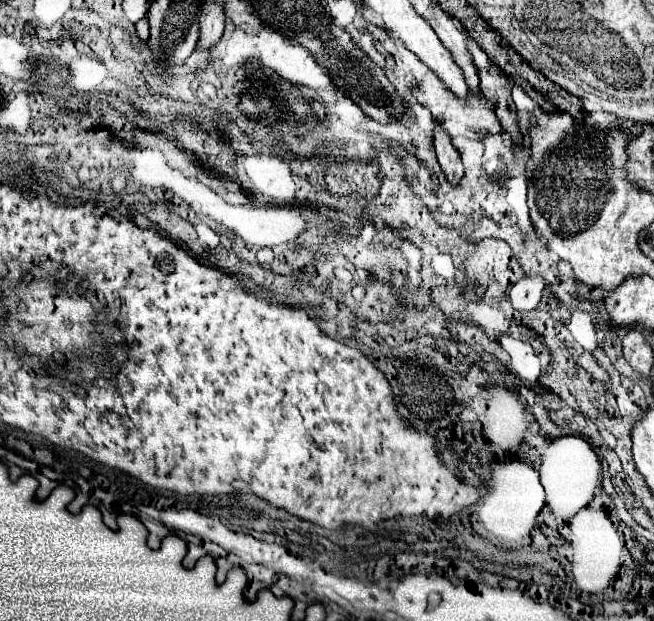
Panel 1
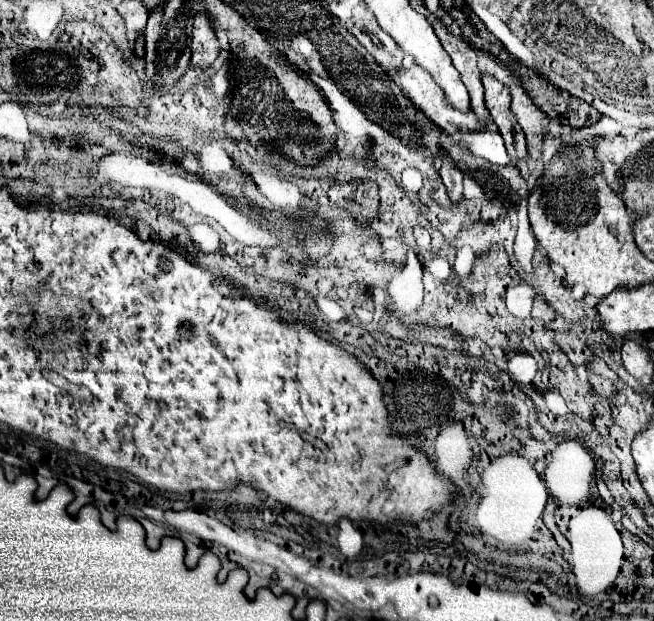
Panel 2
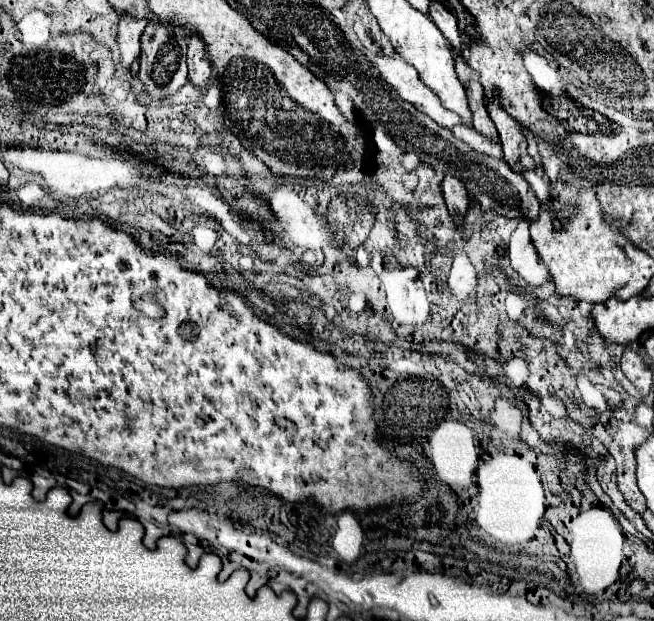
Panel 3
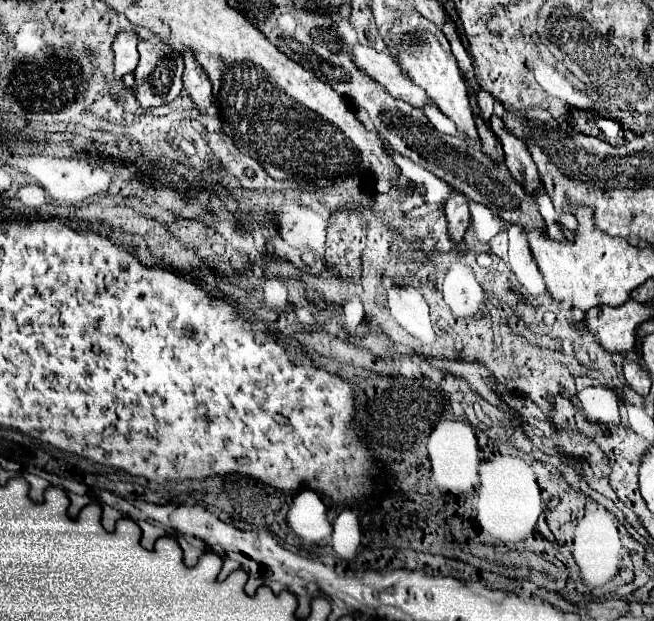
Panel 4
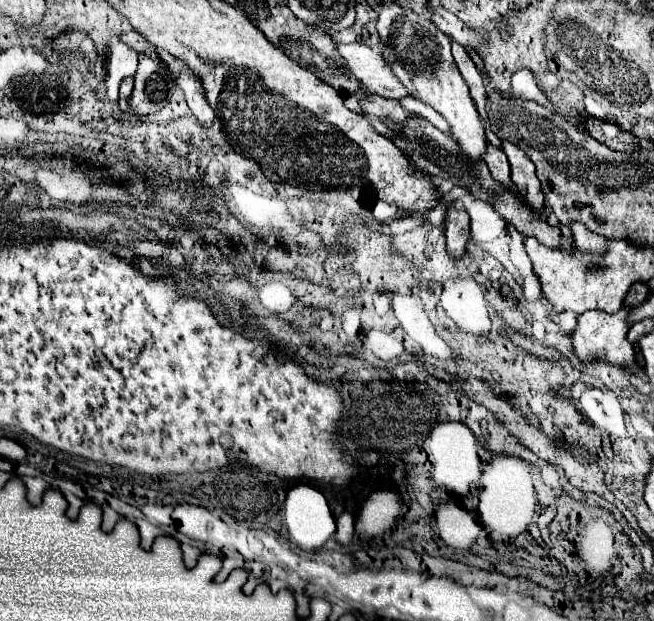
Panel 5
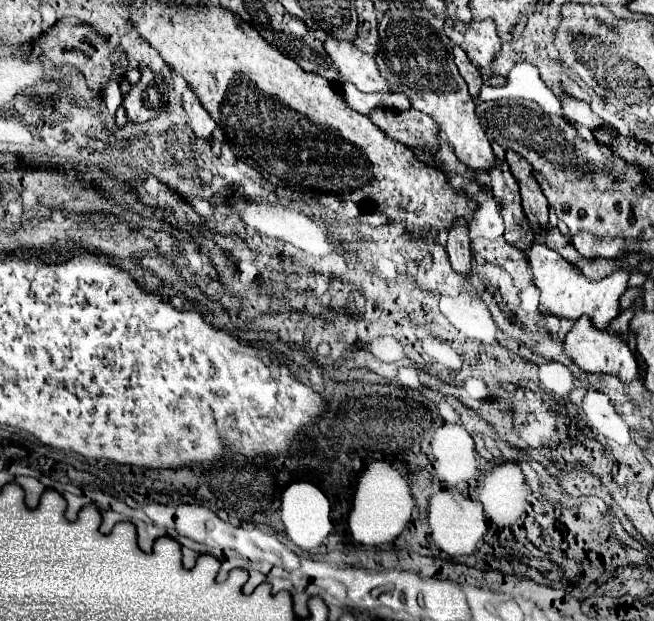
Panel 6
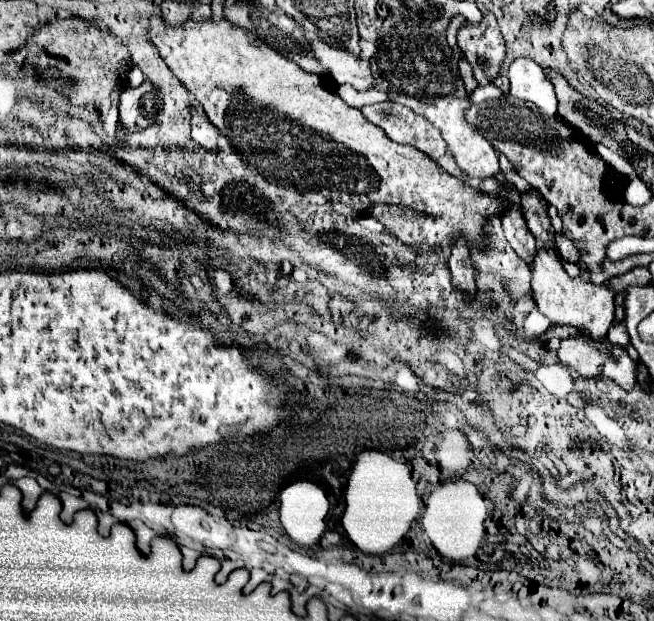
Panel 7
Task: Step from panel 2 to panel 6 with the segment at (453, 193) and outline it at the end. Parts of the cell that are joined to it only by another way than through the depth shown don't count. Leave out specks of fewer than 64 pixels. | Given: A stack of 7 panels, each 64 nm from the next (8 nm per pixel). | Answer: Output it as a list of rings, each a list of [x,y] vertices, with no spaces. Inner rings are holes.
[[[456,220],[456,224],[448,232],[446,252],[450,256],[450,264],[458,274],[470,276],[472,252],[470,252],[470,238],[468,238],[468,224],[464,220]]]

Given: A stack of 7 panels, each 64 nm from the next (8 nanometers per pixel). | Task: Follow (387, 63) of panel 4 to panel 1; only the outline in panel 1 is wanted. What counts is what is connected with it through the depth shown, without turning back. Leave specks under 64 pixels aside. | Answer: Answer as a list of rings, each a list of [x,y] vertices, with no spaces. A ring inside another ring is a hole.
[[[428,72],[420,80],[420,84],[412,86],[412,94],[418,98],[418,102],[424,108],[428,108],[432,112],[434,120],[444,128],[444,132],[450,138],[466,136],[466,138],[482,140],[486,134],[502,132],[500,122],[496,120],[496,114],[494,114],[494,104],[490,100],[486,100],[484,96],[472,96],[472,94],[468,94],[468,100],[456,100],[456,96],[452,96],[452,92],[448,92],[448,88],[432,72]]]

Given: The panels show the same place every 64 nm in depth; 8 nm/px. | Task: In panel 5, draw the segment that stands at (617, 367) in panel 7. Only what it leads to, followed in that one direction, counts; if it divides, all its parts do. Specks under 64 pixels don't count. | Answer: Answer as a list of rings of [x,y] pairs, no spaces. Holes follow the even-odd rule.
[[[622,308],[616,312],[616,316],[600,316],[600,312],[584,312],[578,316],[576,328],[572,332],[572,350],[582,362],[596,362],[606,360],[608,364],[614,364],[622,370],[632,372],[634,368],[634,348],[626,340],[628,324],[626,324],[628,308]]]

